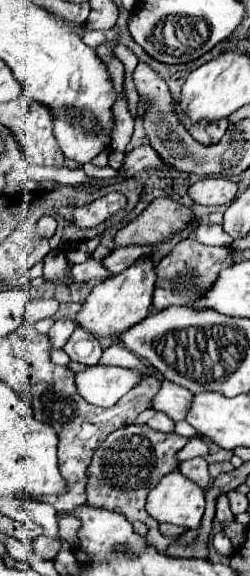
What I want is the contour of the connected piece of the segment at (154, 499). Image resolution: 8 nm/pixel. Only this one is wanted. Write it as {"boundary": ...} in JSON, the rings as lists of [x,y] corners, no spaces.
{"boundary":[[[180,471],[160,479],[148,493],[146,511],[160,523],[174,523],[186,529],[198,529],[204,515],[204,489],[188,481]]]}

